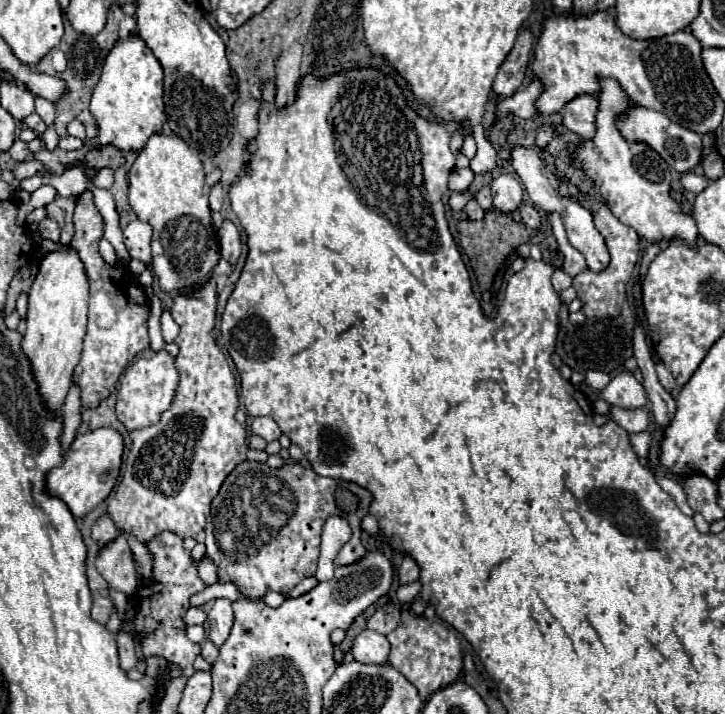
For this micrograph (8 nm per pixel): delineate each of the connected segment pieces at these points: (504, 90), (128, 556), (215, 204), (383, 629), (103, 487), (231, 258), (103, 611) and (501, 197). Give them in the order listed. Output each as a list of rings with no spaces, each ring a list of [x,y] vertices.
[[[522,29],[518,33],[518,39],[512,47],[512,51],[508,53],[506,61],[500,65],[500,71],[494,79],[494,91],[500,97],[510,97],[516,93],[516,89],[522,85],[522,81],[526,79],[526,71],[530,65],[530,57],[532,57],[532,45],[534,45],[534,35],[530,29]]]
[[[118,535],[110,545],[100,549],[96,559],[96,569],[116,591],[132,595],[138,587],[136,565],[124,535]]]
[[[218,183],[218,185],[212,187],[212,191],[210,191],[210,209],[212,209],[212,211],[220,211],[220,209],[222,209],[222,199],[224,199],[224,193],[222,193],[222,185]]]
[[[388,603],[384,607],[378,607],[376,613],[368,619],[368,629],[378,631],[382,635],[388,635],[390,631],[396,629],[398,621],[400,621],[400,607]]]
[[[100,427],[96,431],[88,431],[84,435],[78,435],[68,453],[64,455],[64,461],[60,467],[54,467],[46,475],[46,493],[52,497],[58,497],[66,503],[70,513],[76,519],[82,519],[88,515],[98,503],[102,503],[108,493],[112,491],[122,463],[122,435],[114,429]]]
[[[224,221],[224,225],[218,231],[220,237],[220,255],[228,261],[228,263],[236,263],[240,253],[242,253],[242,241],[240,241],[240,231],[232,221]]]
[[[96,597],[94,603],[92,603],[92,619],[96,623],[106,623],[108,621],[108,615],[114,611],[114,603],[112,599],[104,599],[104,597]]]
[[[500,175],[492,183],[494,207],[502,213],[512,213],[522,203],[522,185],[512,175]]]

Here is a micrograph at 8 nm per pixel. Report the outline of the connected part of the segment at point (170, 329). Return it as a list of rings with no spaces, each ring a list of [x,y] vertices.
[[[164,311],[162,313],[162,337],[164,337],[164,341],[166,343],[172,343],[174,339],[176,339],[176,335],[178,335],[178,325],[174,323],[174,319],[172,319],[172,315],[168,313],[168,311]]]

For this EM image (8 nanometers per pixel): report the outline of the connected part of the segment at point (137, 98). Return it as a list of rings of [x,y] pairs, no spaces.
[[[130,35],[128,39],[118,41],[110,51],[92,93],[90,113],[98,125],[98,137],[92,139],[92,143],[114,145],[124,153],[140,153],[148,137],[162,131],[166,119],[162,101],[162,65],[140,37]]]

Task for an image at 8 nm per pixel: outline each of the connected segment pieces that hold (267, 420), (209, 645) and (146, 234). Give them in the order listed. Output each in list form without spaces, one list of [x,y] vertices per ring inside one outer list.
[[[254,417],[254,419],[250,421],[250,431],[252,431],[254,435],[264,437],[268,443],[274,441],[274,439],[278,439],[278,437],[282,435],[280,427],[276,425],[276,421],[274,421],[272,417]]]
[[[204,641],[204,643],[202,643],[202,657],[204,657],[210,665],[214,665],[216,659],[218,659],[218,647],[216,647],[212,641]]]
[[[132,219],[124,229],[124,245],[130,253],[130,259],[138,259],[144,265],[150,265],[150,239],[152,227],[138,219]]]

